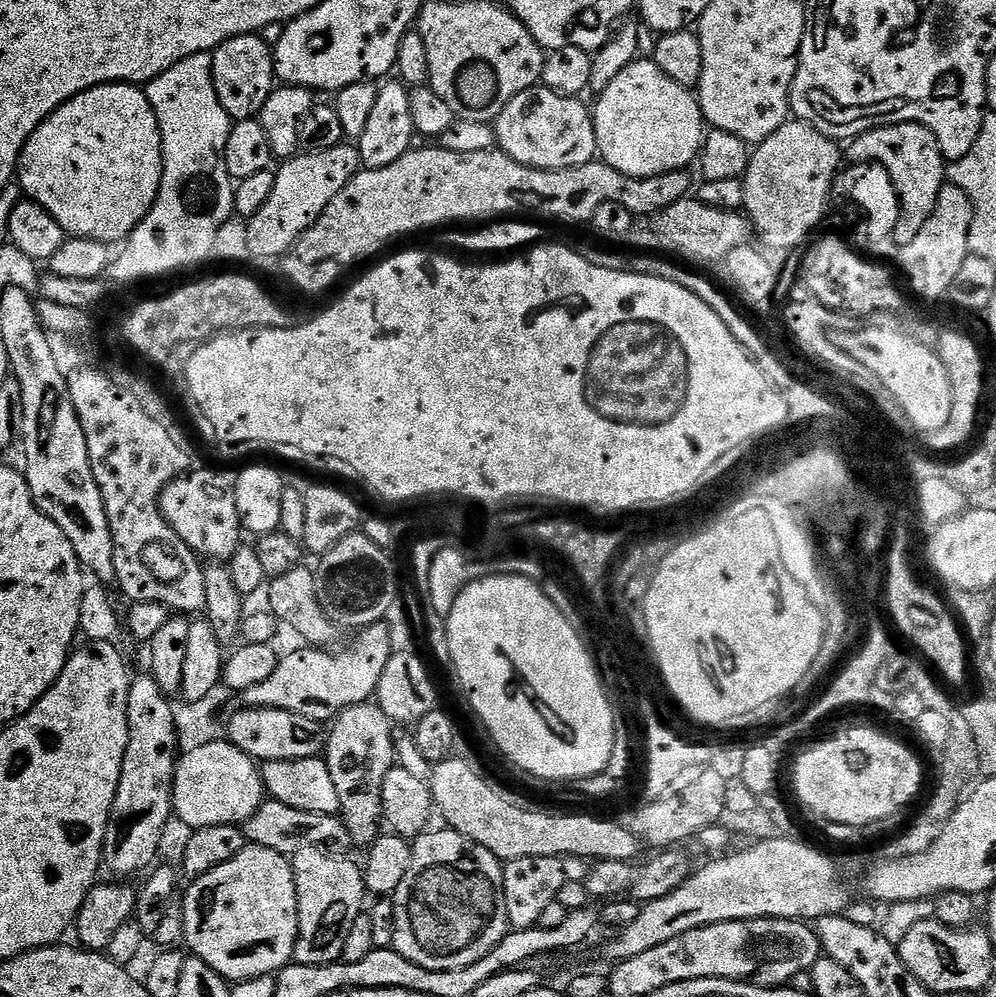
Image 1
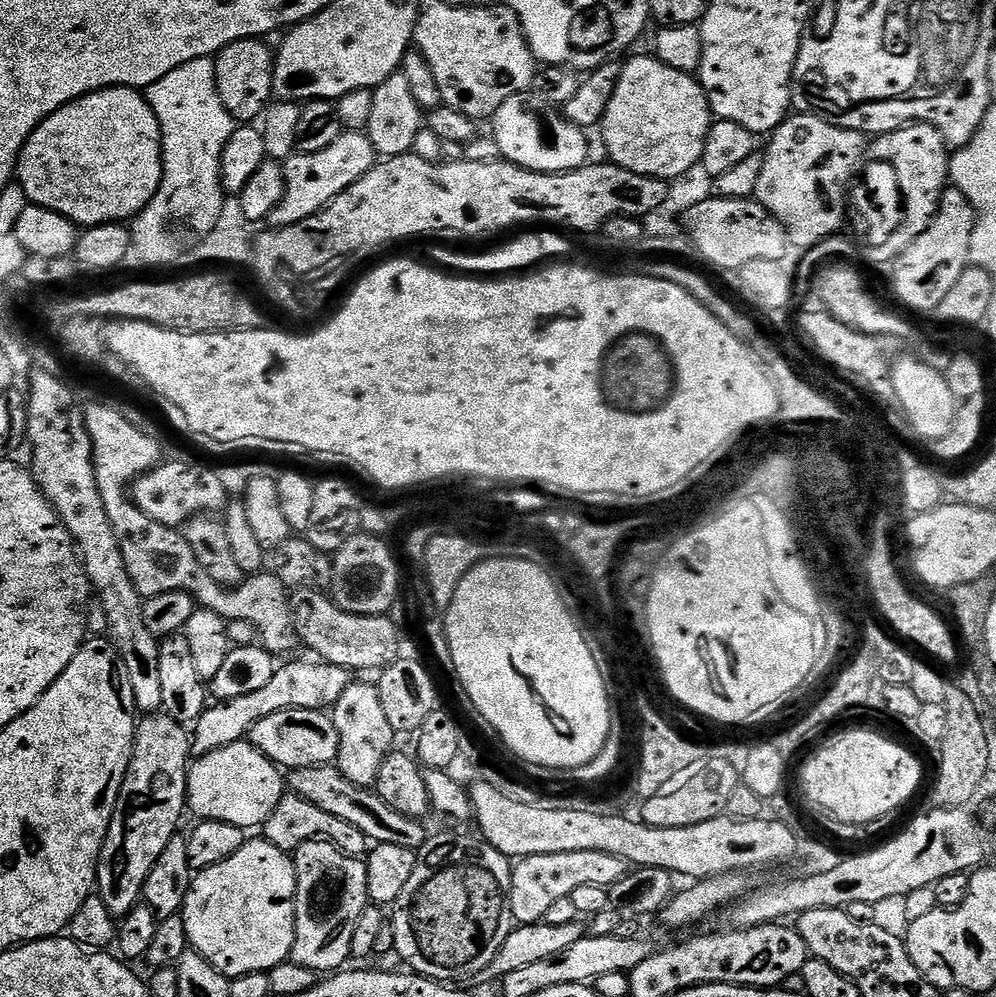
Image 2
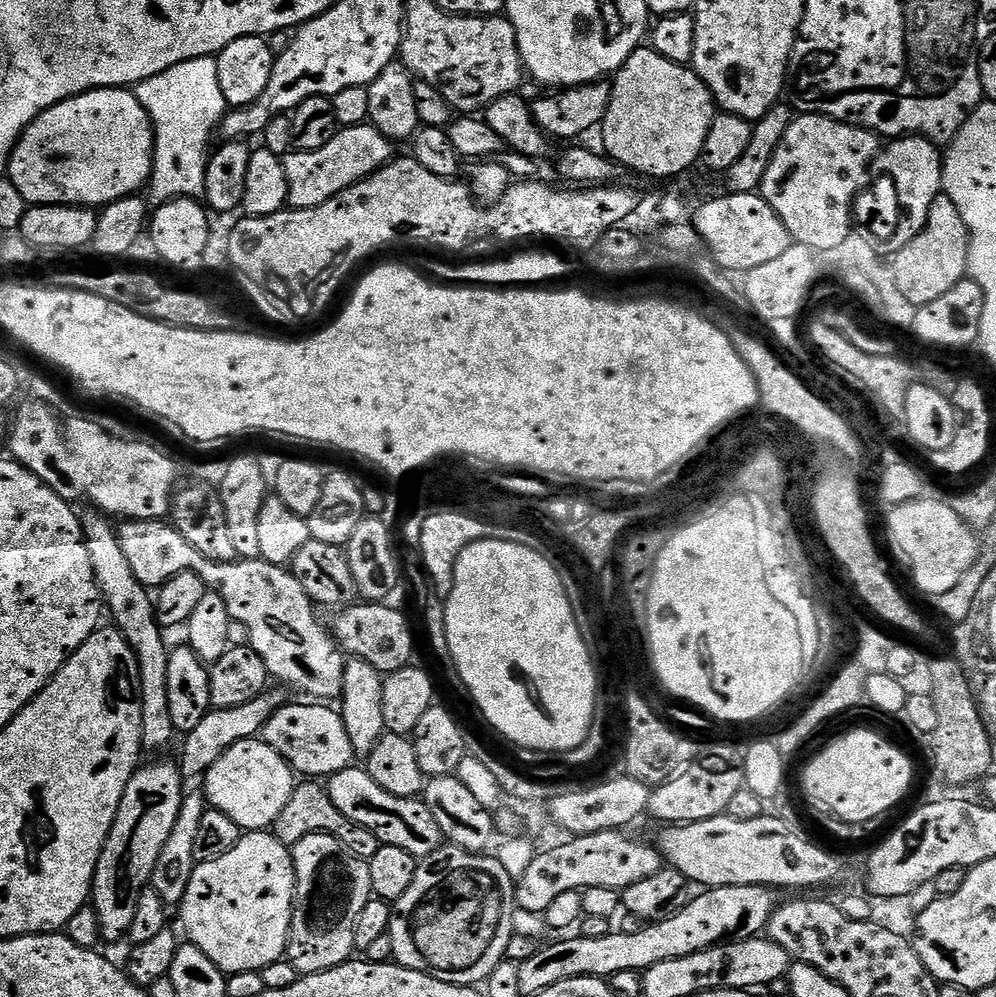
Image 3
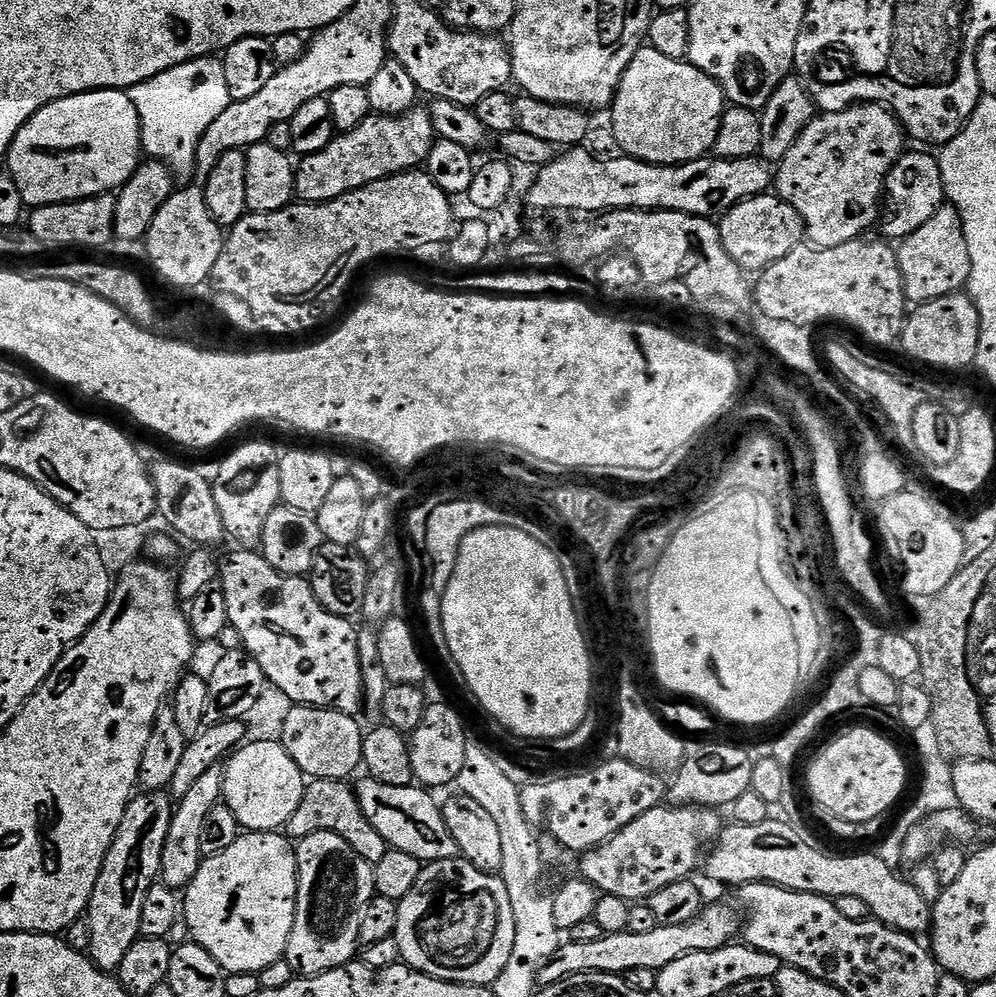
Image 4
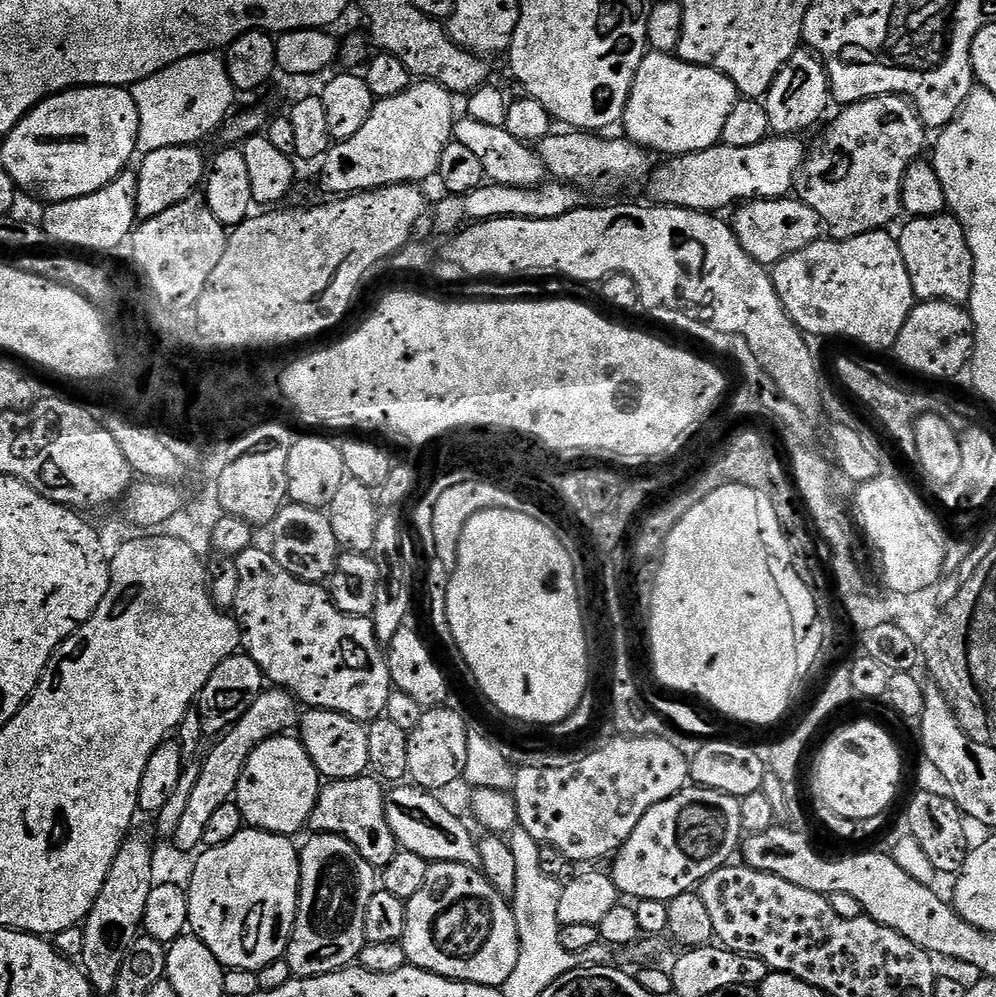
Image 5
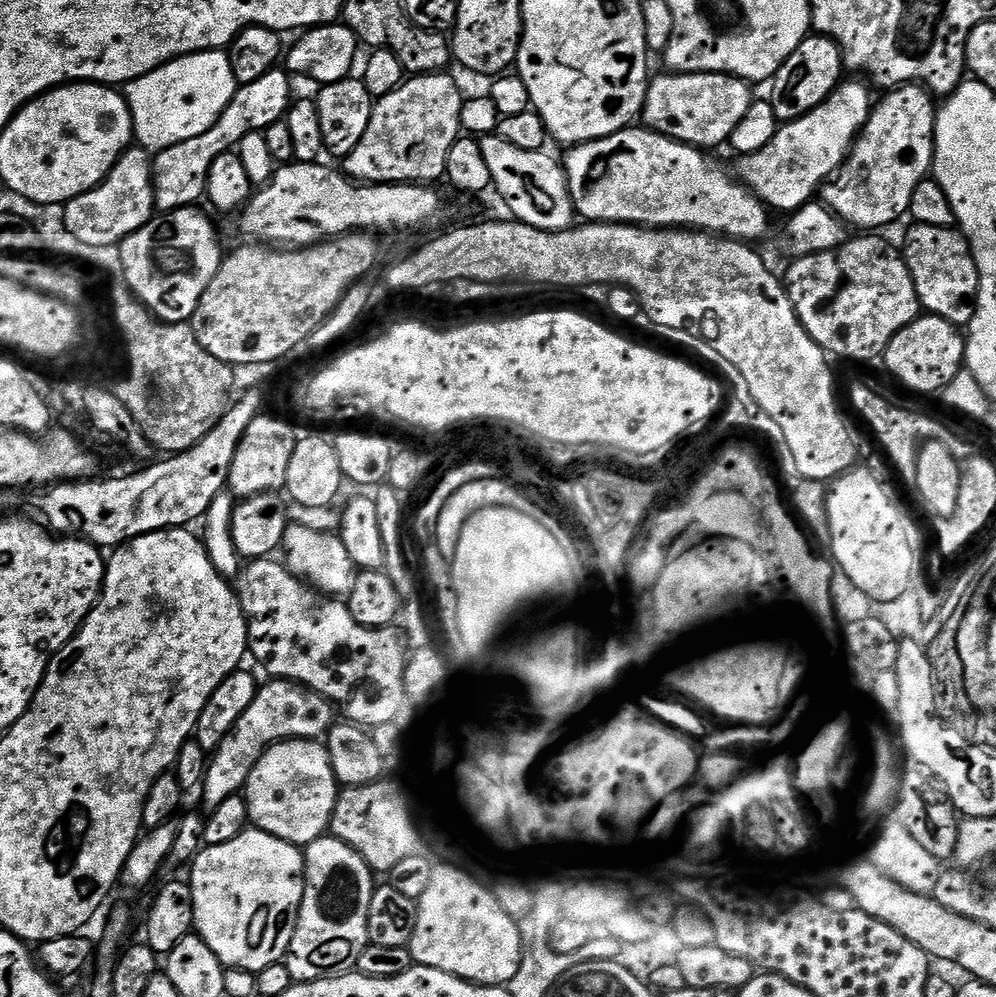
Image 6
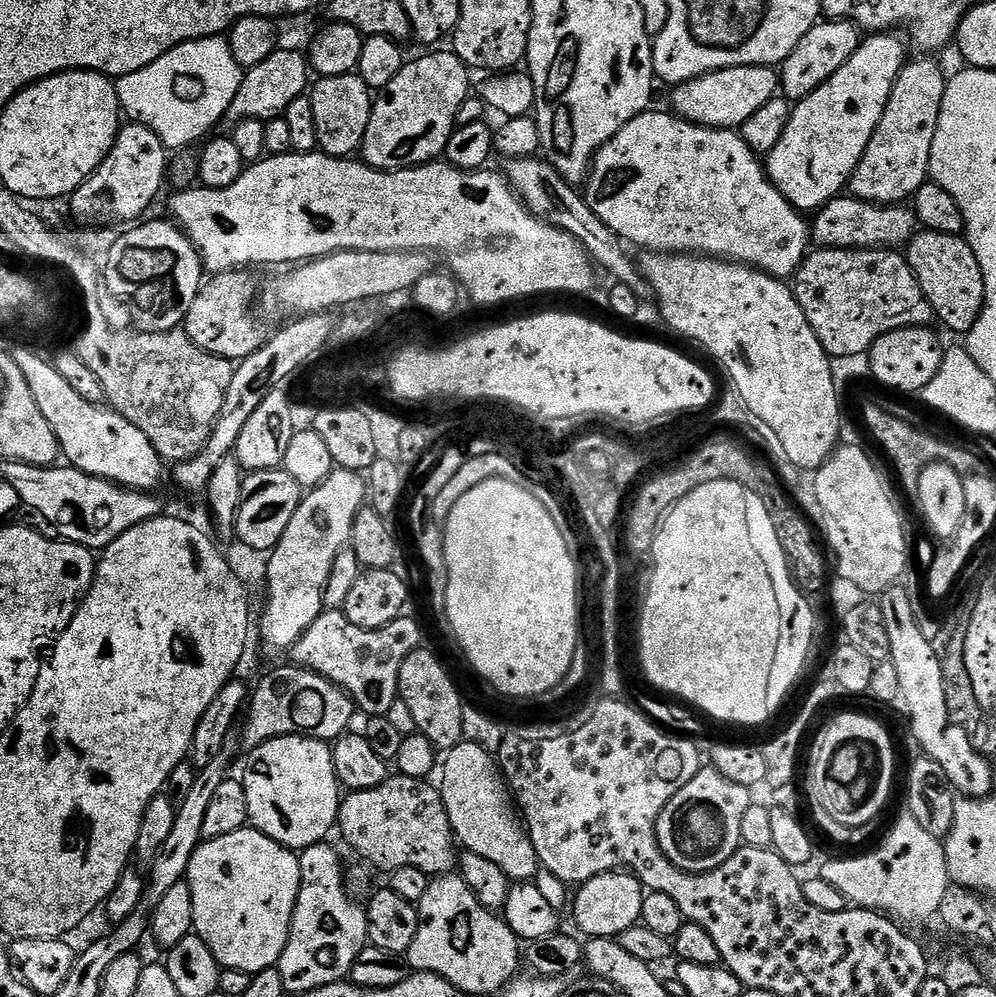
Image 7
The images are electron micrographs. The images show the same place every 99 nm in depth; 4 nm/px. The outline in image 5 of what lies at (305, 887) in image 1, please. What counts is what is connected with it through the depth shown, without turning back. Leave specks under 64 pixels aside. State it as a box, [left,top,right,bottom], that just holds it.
[286,834,378,977]

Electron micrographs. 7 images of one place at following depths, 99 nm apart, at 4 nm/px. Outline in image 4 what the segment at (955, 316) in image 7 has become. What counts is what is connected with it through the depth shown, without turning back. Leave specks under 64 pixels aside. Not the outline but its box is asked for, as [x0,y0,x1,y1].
[896,202,972,306]

